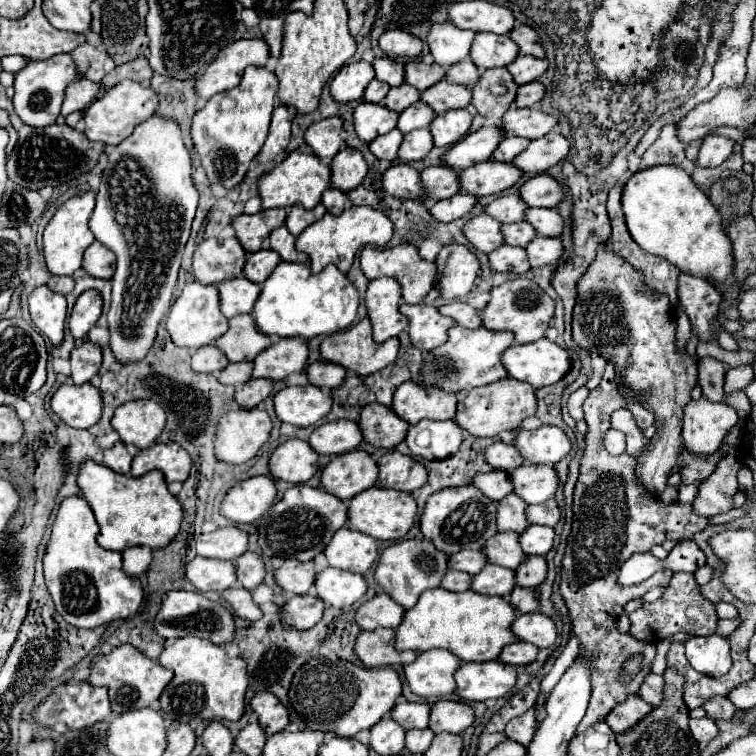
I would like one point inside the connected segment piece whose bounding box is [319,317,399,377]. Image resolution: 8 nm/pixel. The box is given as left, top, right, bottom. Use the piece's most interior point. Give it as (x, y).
(354, 348)

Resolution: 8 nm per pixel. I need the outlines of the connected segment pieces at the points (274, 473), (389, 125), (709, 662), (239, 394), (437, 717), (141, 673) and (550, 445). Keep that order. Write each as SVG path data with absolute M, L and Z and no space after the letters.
M289 439L271 453L269 457L269 473L275 479L283 479L293 485L301 485L309 481L317 471L317 455L301 439Z
M367 101L359 103L353 109L353 125L355 125L355 133L361 141L369 143L375 137L389 133L391 129L395 129L397 125L397 113L391 113L387 107L383 105L371 105Z
M707 635L707 637L691 637L685 643L685 657L699 673L721 677L732 667L729 657L727 637Z
M249 379L243 387L235 391L235 401L243 409L257 407L271 393L271 381L267 379Z
M437 701L431 705L429 729L433 733L461 733L473 723L473 709L467 703L457 701Z
M119 645L109 655L103 655L97 663L93 663L87 683L91 683L93 687L99 687L99 685L107 687L113 713L125 713L125 711L143 709L155 703L159 699L159 693L163 693L163 689L171 681L171 677L173 677L171 669L159 665L155 659L145 657L133 645Z
M543 425L535 431L519 429L513 445L525 461L537 465L555 465L571 451L569 437L553 425Z

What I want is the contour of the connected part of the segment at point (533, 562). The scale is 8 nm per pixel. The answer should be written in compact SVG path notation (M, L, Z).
M531 555L515 569L515 583L519 587L537 587L547 577L547 563L543 557Z

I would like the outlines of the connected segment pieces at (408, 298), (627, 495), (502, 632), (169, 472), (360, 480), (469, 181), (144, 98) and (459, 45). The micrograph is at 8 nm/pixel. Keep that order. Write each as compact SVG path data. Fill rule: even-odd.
M397 245L397 247L365 247L361 251L361 269L367 279L377 279L377 277L393 277L401 285L401 299L403 303L415 305L421 303L423 297L435 287L435 263L425 261L417 255L417 247L413 245Z
M607 363L605 367L605 375L603 381L597 389L593 389L587 397L587 401L583 403L583 411L585 411L585 421L587 421L587 435L585 435L585 453L581 457L581 467L579 467L579 479L573 491L573 525L571 525L571 535L567 537L567 547L565 547L565 557L563 557L563 567L561 567L561 597L569 609L571 615L571 635L577 635L579 639L579 655L591 659L591 697L589 705L583 717L583 729L587 729L587 725L593 725L593 721L605 719L605 715L619 703L623 701L623 697L627 697L627 693L637 693L639 685L643 681L643 677L651 671L651 661L655 657L655 645L651 643L643 643L637 641L629 635L621 635L617 631L617 613L615 607L623 607L627 605L631 599L645 595L649 589L653 587L665 587L670 582L673 572L669 569L661 569L651 575L649 579L629 587L619 587L617 585L617 569L633 555L633 553L649 553L651 547L661 545L667 539L689 539L693 533L697 533L699 529L705 529L709 525L709 521L697 513L693 513L691 505L685 505L681 501L675 501L671 505L661 505L661 501L655 497L643 497L641 495L641 487L635 483L635 463L637 459L621 453L621 455L611 455L605 451L603 447L603 435L605 431L611 427L609 417L615 409L619 407L627 407L632 409L639 429L644 430L654 424L654 414L642 406L639 402L625 401L619 395L617 383L615 383L615 367L613 363ZM633 655L643 655L643 663L641 663L641 675L635 675L630 681L621 682L619 673L623 671L623 663L625 659L633 657Z
M427 589L421 593L417 605L413 609L405 611L405 617L401 625L395 629L395 649L405 651L427 651L427 649L447 649L453 655L457 655L461 661L491 661L497 659L501 649L509 645L511 641L517 641L515 635L511 635L511 621L515 619L515 609L511 609L511 603L505 601L505 597L489 597L489 595L479 595L475 591L463 591L463 593L453 593L447 589Z
M155 443L143 449L131 465L131 475L139 477L147 471L159 469L165 475L167 483L185 481L189 477L191 459L179 443Z
M349 451L331 459L321 471L321 485L341 501L377 485L379 469L369 453Z
M487 161L473 167L467 167L459 173L459 191L483 197L483 195L495 195L511 185L521 177L519 169L515 169L511 163L499 163L499 161Z
M125 79L117 83L115 87L107 89L101 99L95 99L89 105L89 109L83 115L83 121L85 121L83 133L89 141L101 141L105 145L119 145L123 139L127 139L127 135L133 133L137 125L147 121L147 117L151 117L157 111L157 107L159 107L159 99L151 87Z
M449 21L433 23L427 31L427 45L437 65L449 67L463 59L469 59L469 49L475 33L455 29Z

